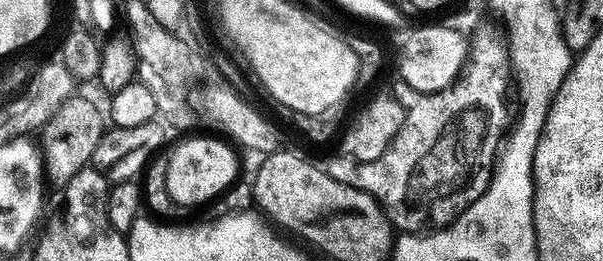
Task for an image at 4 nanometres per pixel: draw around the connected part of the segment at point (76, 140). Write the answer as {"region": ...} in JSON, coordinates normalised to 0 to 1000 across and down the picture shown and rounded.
{"region":[[[123,360],[111,391],[104,391],[104,406],[98,406],[91,437],[85,437],[85,452],[65,513],[71,651],[80,701],[83,690],[95,720],[106,720],[131,648],[143,640],[153,617],[158,559],[164,552],[172,494],[169,418],[166,429],[144,372]]]}

